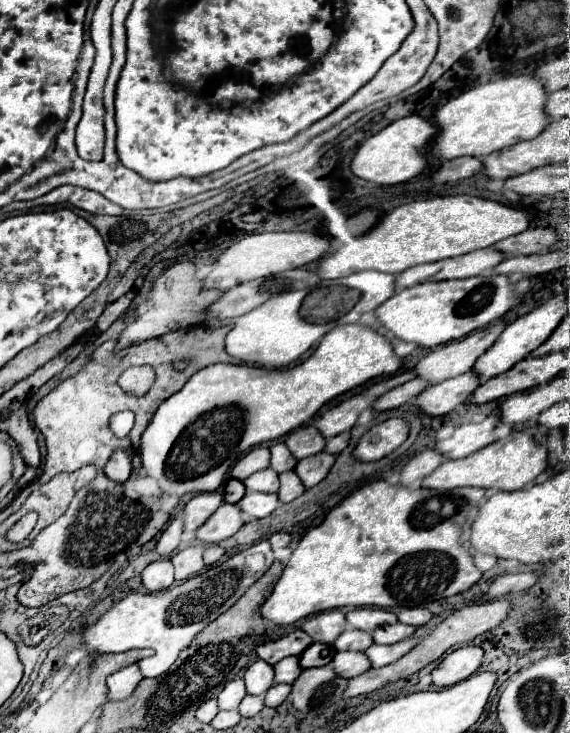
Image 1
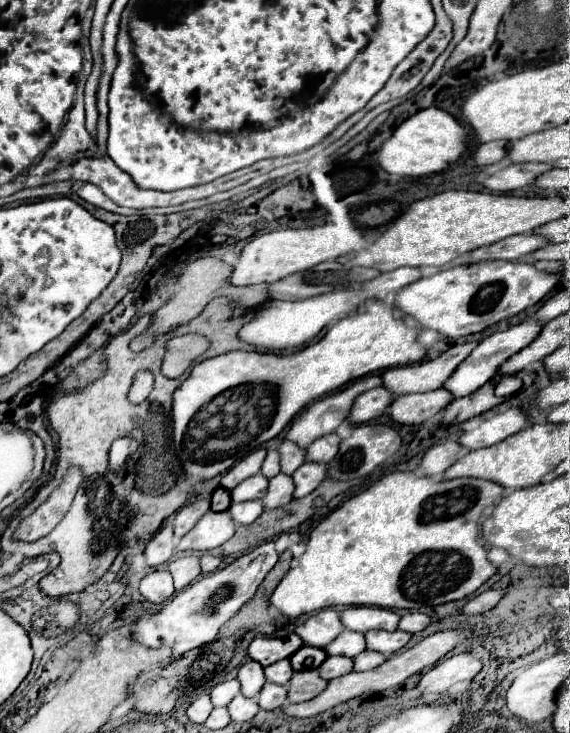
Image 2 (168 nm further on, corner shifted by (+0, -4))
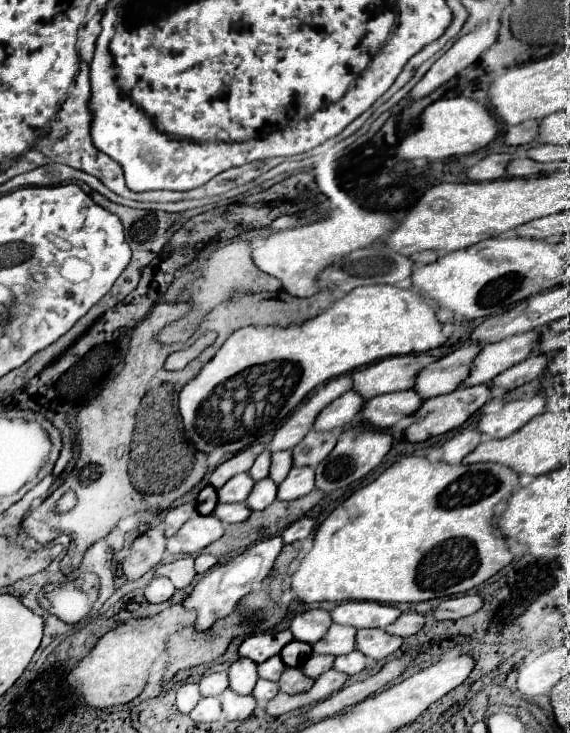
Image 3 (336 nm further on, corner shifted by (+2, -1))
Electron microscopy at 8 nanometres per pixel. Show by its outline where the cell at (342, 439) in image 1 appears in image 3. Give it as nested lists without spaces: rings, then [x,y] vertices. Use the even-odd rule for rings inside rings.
[[[309,432],[293,448],[293,466],[311,466],[315,468],[321,460],[329,456],[335,448],[337,438],[331,432]]]

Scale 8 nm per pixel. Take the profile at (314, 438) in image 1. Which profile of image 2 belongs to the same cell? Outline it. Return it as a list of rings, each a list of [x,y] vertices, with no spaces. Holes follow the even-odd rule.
[[[285,439],[279,445],[279,453],[281,453],[281,471],[287,475],[291,475],[295,469],[299,469],[305,463],[305,449],[295,445],[293,441]]]

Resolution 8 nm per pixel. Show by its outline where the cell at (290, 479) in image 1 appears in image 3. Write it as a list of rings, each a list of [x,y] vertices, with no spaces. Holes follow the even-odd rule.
[[[265,478],[265,480],[259,480],[255,482],[251,494],[249,494],[249,500],[247,500],[247,506],[249,510],[265,510],[277,496],[277,486],[273,484],[271,478]]]

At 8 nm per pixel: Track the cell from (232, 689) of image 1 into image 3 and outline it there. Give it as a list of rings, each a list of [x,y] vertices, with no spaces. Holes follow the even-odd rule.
[[[211,672],[199,680],[201,696],[219,696],[229,686],[225,672]]]

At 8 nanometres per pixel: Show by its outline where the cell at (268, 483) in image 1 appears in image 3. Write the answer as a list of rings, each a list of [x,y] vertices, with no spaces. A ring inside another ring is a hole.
[[[237,474],[223,488],[217,490],[217,498],[219,502],[245,502],[253,484],[255,482],[249,474]]]

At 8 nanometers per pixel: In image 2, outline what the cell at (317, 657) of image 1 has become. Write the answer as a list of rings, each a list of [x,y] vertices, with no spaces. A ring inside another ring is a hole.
[[[303,645],[297,653],[293,653],[289,657],[295,671],[317,669],[325,659],[327,659],[327,653],[323,649],[315,649],[315,647],[307,647],[307,645]]]

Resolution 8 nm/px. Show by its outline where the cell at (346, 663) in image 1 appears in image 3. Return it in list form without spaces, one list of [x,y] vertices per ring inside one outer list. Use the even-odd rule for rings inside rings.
[[[311,654],[311,656],[305,660],[305,664],[301,666],[301,670],[305,670],[305,676],[317,678],[317,676],[321,676],[323,672],[331,670],[333,660],[335,660],[335,656],[319,656],[319,654]]]

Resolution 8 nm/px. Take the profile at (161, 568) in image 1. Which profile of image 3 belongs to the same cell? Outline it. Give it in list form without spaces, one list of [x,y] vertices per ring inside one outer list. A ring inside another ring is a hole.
[[[153,578],[149,586],[145,588],[145,598],[151,604],[159,604],[159,602],[169,600],[173,592],[175,592],[175,586],[169,582],[169,578]]]

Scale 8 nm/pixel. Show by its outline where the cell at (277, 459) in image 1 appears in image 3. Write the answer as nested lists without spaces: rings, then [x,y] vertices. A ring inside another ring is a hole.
[[[265,450],[265,452],[255,460],[255,464],[249,468],[251,478],[253,478],[255,482],[267,478],[267,476],[269,476],[269,464],[271,464],[271,452]]]

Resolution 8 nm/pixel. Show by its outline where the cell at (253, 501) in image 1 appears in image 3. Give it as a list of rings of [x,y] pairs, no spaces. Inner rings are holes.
[[[241,502],[241,504],[217,504],[213,510],[213,516],[221,518],[221,522],[225,524],[233,524],[233,522],[245,522],[249,518],[249,508]]]

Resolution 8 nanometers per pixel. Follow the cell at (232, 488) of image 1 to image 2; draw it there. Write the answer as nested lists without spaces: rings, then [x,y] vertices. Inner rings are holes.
[[[219,487],[215,493],[213,493],[213,501],[211,501],[211,509],[215,511],[227,511],[231,505],[231,495],[227,489]]]

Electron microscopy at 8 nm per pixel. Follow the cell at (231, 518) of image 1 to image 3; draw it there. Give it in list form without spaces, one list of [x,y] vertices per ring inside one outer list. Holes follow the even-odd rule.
[[[195,514],[185,522],[177,534],[167,540],[167,552],[171,554],[197,554],[211,542],[219,540],[225,532],[225,524],[213,514],[201,516]]]

